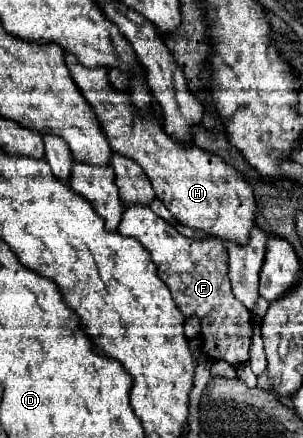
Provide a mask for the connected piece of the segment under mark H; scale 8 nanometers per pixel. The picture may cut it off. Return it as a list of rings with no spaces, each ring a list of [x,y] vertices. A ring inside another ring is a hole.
[[[66,54],[66,62],[70,66],[70,74],[90,102],[96,112],[102,130],[110,142],[110,148],[140,164],[144,174],[148,176],[156,196],[164,202],[164,206],[174,214],[174,218],[190,228],[204,230],[208,236],[216,236],[222,240],[230,240],[234,244],[246,246],[250,240],[250,230],[256,224],[256,202],[250,184],[220,156],[204,152],[192,146],[180,146],[172,138],[166,136],[162,124],[154,116],[140,118],[130,104],[128,92],[116,92],[106,82],[108,68],[86,68],[74,56]]]

